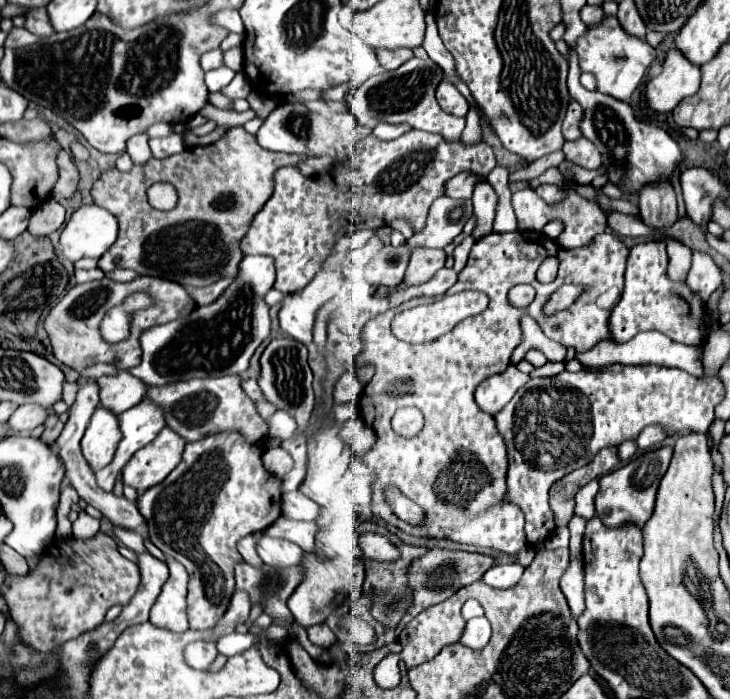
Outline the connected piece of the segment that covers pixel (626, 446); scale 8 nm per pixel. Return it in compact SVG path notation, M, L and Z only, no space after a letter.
M635 440L625 441L618 447L618 457L620 462L629 461L637 451L638 447Z

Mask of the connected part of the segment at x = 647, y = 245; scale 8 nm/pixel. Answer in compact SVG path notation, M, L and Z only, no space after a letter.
M644 241L630 249L626 267L626 285L618 305L610 317L612 339L628 341L640 331L663 331L672 341L684 345L702 345L706 341L706 331L702 325L704 303L696 293L688 289L686 283L670 281L666 275L668 255L664 241Z

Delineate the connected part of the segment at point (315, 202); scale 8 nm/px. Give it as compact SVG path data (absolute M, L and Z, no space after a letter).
M280 167L274 173L274 191L266 205L254 215L246 235L242 237L244 255L270 255L276 259L276 289L282 293L298 293L320 271L332 247L344 235L340 209L336 205L342 195L332 175L304 177L296 167Z

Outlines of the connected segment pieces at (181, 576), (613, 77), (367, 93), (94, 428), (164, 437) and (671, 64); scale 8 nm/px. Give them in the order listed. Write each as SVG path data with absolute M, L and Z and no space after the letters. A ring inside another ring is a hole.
M168 557L168 567L170 567L170 577L164 583L160 597L152 607L150 623L170 631L186 631L188 629L188 619L186 619L188 573L178 561L170 557Z
M604 15L604 19L596 27L588 27L588 29L598 29L598 33L590 35L588 39L584 39L584 35L578 37L576 53L578 53L580 69L596 77L596 91L610 95L614 99L620 99L620 101L628 101L634 89L638 87L638 83L642 81L646 69L656 57L654 47L650 47L646 39L626 33L622 25L618 23L618 19L610 15ZM600 31L606 31L606 35Z
M412 57L408 63L400 65L396 71L388 71L382 75L374 75L368 81L364 81L360 87L350 89L346 95L346 101L352 109L352 113L358 119L358 125L376 127L378 123L410 123L416 129L430 131L430 133L442 133L448 141L454 141L462 135L466 119L462 117L450 117L444 113L434 97L438 83L444 79L442 69L426 59Z
M98 407L82 437L82 453L92 471L98 471L112 461L120 439L122 431L118 425L118 415L106 407Z
M164 427L154 441L136 451L122 467L122 483L134 487L138 493L158 485L180 463L186 441L170 427Z
M676 49L668 51L662 73L646 83L646 105L654 113L670 113L700 87L700 67L690 65Z

